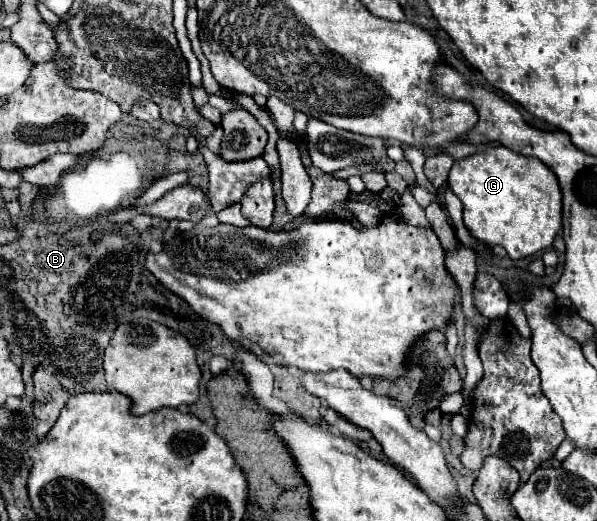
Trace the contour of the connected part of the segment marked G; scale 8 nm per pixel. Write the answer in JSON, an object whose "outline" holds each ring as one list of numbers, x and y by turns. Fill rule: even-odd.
{"outline":[[504,146,486,148,454,162,448,186,460,198,464,226,488,246,500,244,512,260,550,248,562,228,562,192,556,174,538,158,528,158]]}

